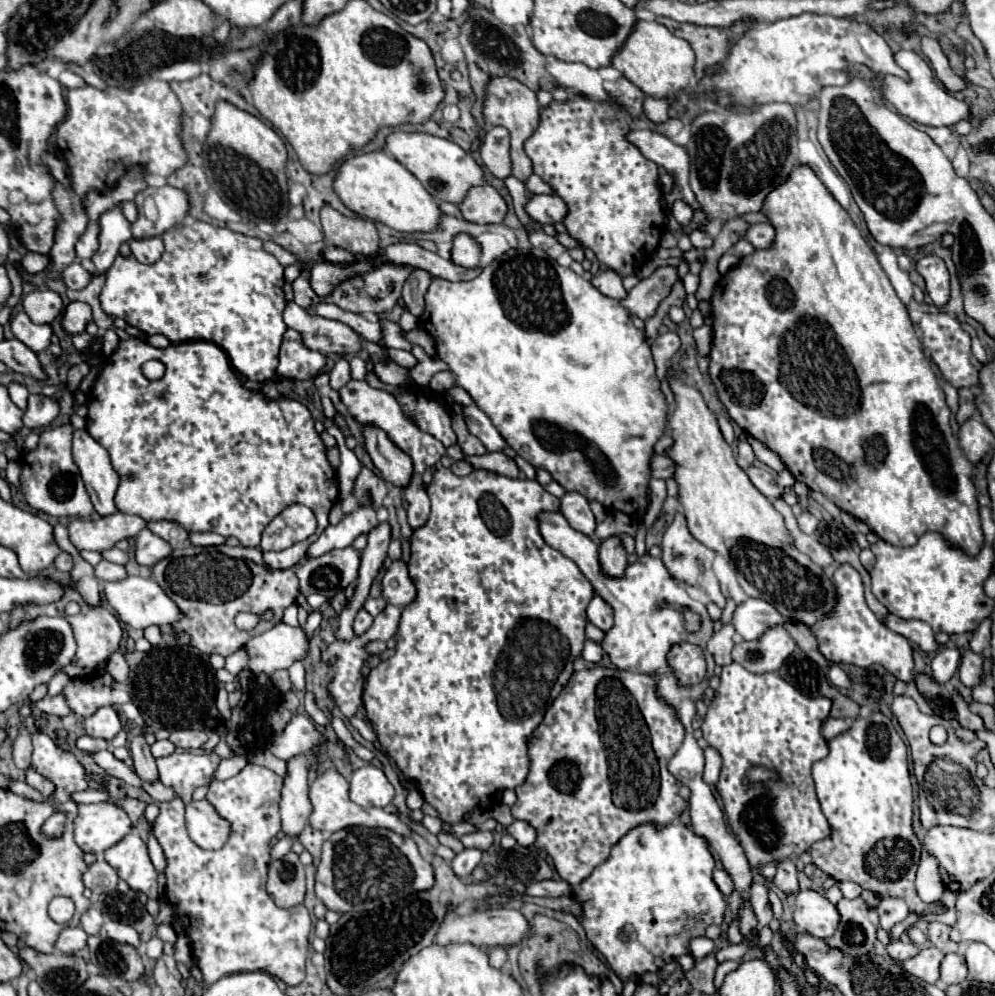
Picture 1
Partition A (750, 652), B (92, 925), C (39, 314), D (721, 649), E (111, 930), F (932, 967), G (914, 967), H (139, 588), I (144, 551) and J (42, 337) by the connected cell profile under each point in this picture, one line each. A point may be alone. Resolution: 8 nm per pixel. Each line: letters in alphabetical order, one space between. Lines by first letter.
A
B
C
D
E
F G
H
I
J

